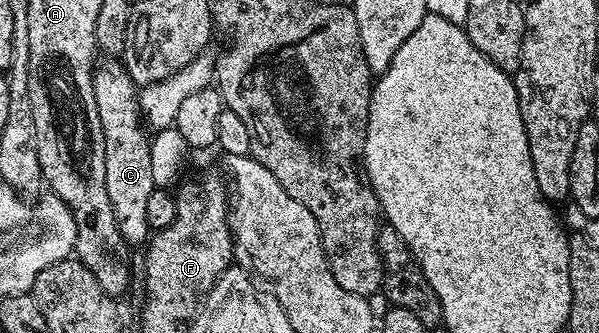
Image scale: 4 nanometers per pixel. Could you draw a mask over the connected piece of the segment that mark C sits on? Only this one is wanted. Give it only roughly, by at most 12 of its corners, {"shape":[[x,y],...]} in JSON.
{"shape":[[119,60],[94,68],[105,187],[131,248],[152,233],[151,138]]}

